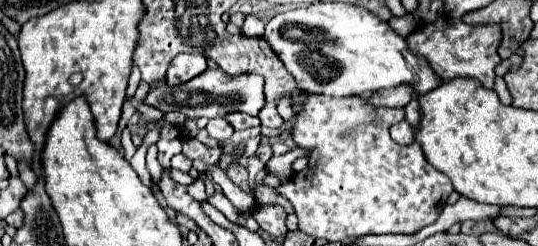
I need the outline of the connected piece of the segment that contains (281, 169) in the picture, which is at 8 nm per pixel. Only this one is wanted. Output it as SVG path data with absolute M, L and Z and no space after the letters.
M291 149L289 153L285 153L285 155L281 155L281 157L271 157L267 163L265 163L265 171L269 173L269 175L275 175L275 177L279 177L281 181L287 181L289 177L291 177L291 165L293 165L293 161L297 159L297 157L305 157L305 151L303 149Z

